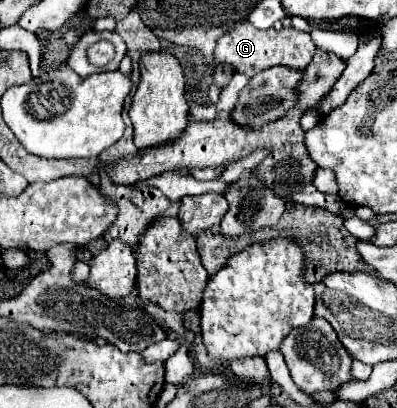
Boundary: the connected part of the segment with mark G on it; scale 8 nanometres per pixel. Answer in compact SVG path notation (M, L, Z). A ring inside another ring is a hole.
M240 22L234 28L230 28L222 38L218 38L216 48L214 48L214 56L218 62L230 64L236 72L252 78L254 74L258 74L266 68L278 66L278 64L294 68L294 70L306 68L314 50L316 50L316 46L314 46L310 34L298 32L294 28L282 28L280 32L274 28L258 30L250 22Z

